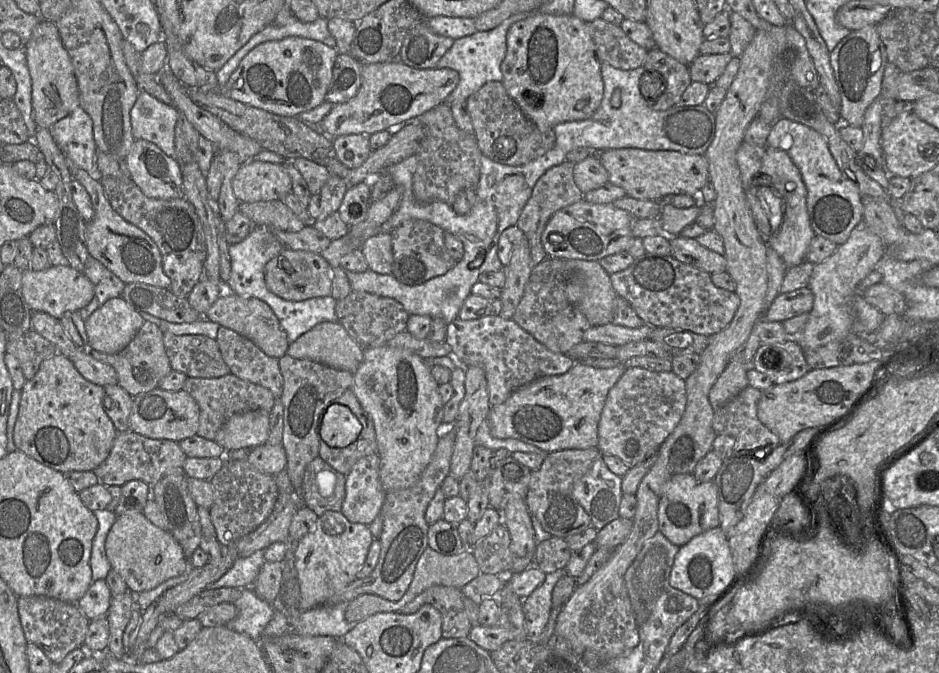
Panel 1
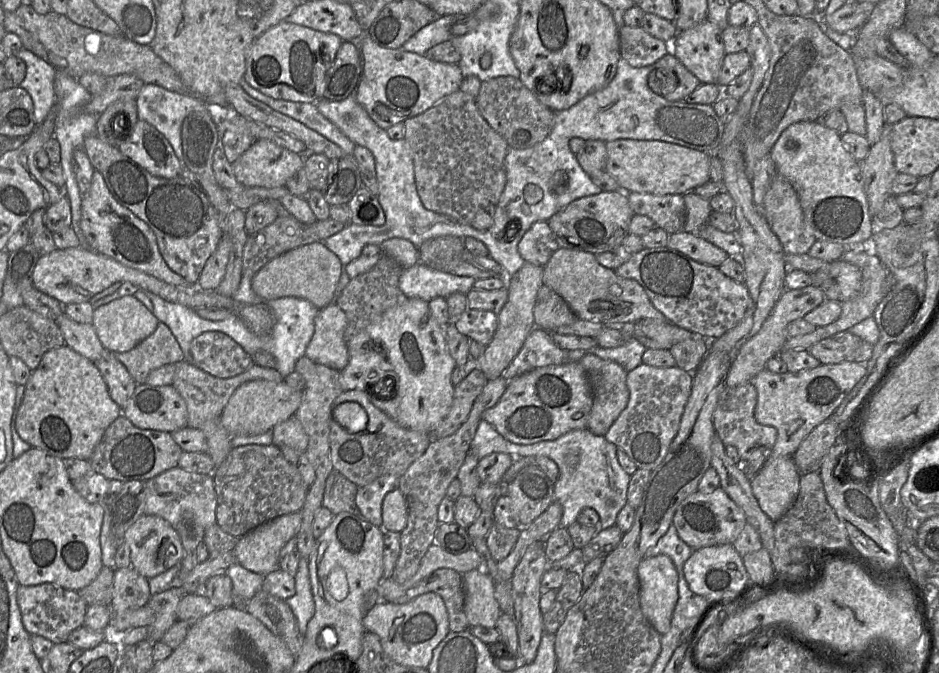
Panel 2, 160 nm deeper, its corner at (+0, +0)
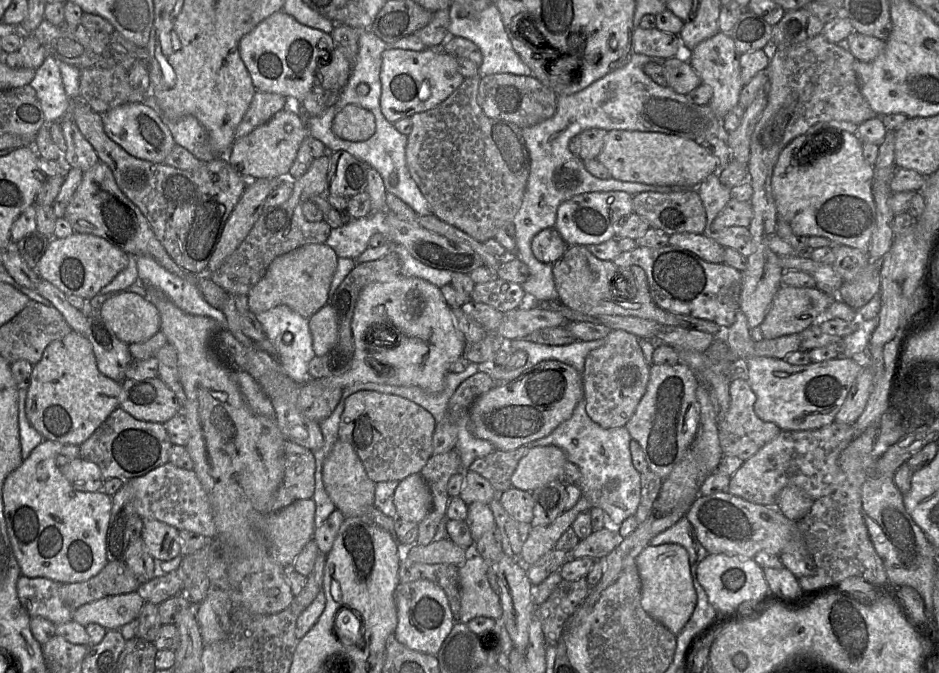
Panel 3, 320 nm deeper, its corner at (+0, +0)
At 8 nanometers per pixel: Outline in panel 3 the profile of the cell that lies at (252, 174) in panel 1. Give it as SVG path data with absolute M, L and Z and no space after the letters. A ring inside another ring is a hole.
M299 101L291 103L293 104L286 104L272 118L249 134L234 140L227 153L227 161L246 179L287 177L297 151L307 137L304 117L297 110L301 103Z

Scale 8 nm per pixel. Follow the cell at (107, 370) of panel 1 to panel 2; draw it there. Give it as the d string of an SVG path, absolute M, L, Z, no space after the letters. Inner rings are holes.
M65 312L56 321L63 332L66 345L92 361L100 358L105 347L98 337L93 323L77 322Z

